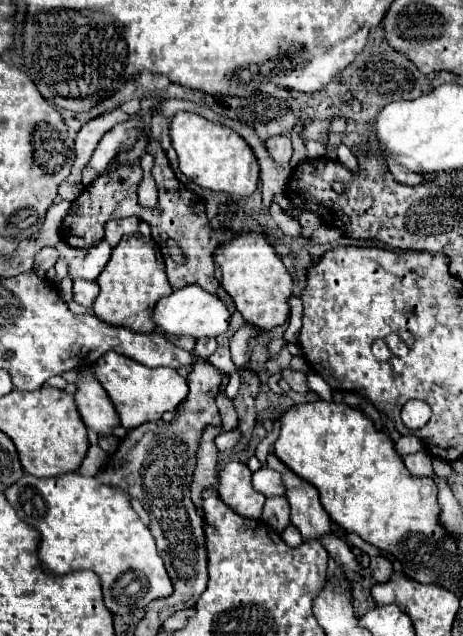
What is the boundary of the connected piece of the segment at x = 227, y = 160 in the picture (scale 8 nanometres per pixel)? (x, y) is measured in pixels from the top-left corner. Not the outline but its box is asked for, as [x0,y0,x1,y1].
[170,111,260,197]

